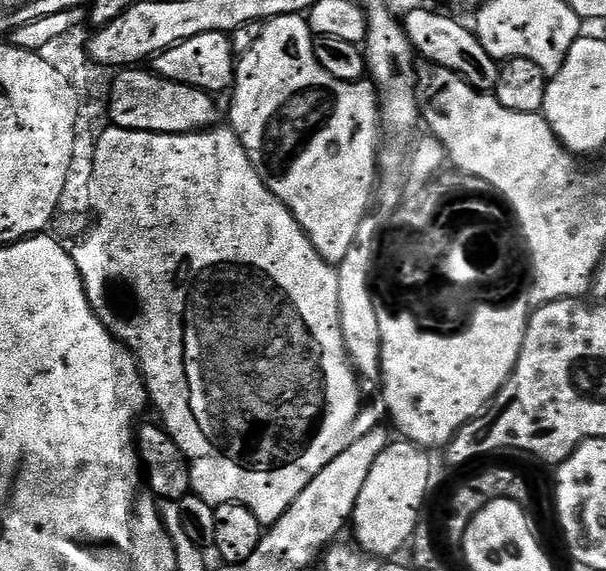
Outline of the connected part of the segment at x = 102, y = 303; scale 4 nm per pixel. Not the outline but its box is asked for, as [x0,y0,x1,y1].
[71,127,374,527]

